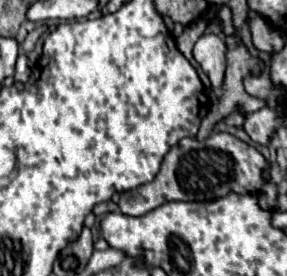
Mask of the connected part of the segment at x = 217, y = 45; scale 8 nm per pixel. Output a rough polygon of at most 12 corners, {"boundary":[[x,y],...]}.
{"boundary":[[204,34],[194,58],[214,88],[224,82],[226,44],[216,34]]}

